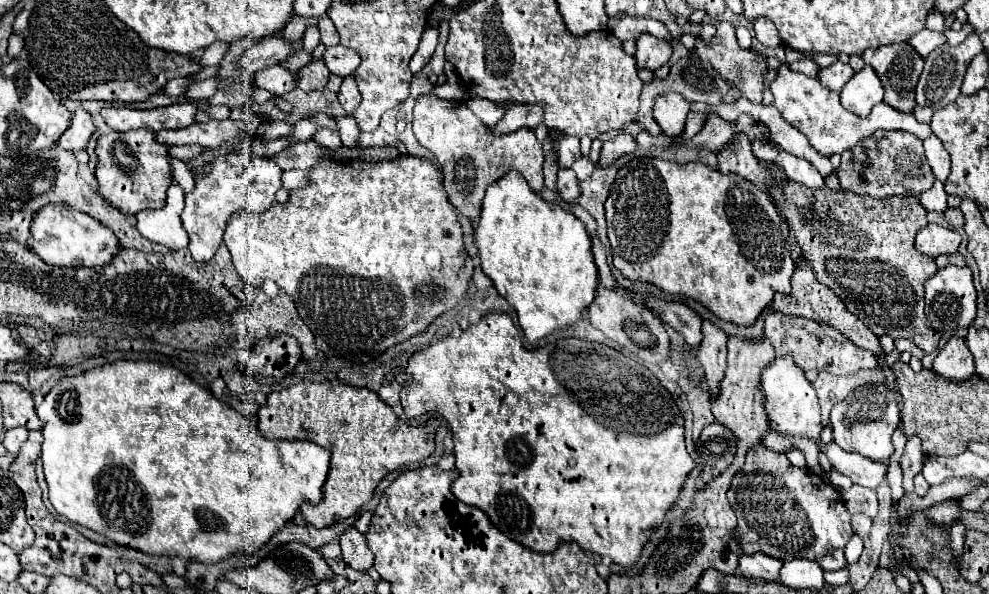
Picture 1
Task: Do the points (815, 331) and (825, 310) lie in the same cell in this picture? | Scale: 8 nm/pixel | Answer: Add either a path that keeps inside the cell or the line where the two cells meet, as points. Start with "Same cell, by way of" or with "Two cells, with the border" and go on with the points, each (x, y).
Two cells, with the border (781, 312), (787, 315), (800, 315), (816, 322), (825, 322), (828, 326), (833, 326), (836, 330), (839, 330), (844, 335), (844, 338), (854, 343)

